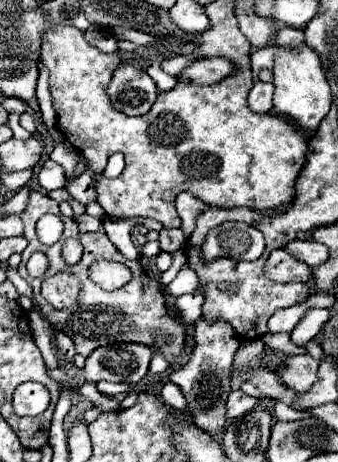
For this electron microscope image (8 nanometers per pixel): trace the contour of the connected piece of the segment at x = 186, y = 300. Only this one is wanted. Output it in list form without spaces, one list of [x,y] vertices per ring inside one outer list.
[[[199,283],[199,293],[189,293],[189,295],[181,295],[175,301],[175,309],[181,317],[183,323],[191,325],[201,317],[201,305],[203,305],[203,293],[201,293],[201,283]]]

